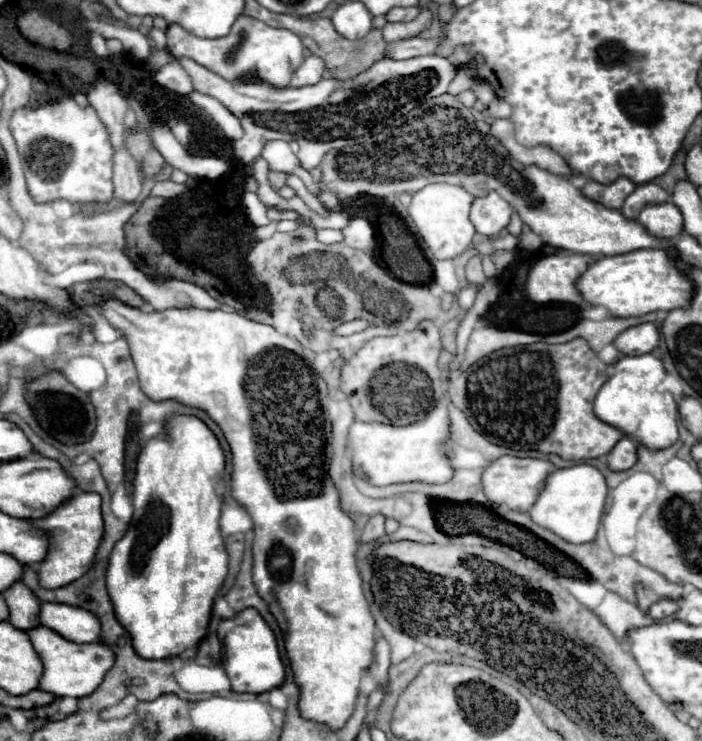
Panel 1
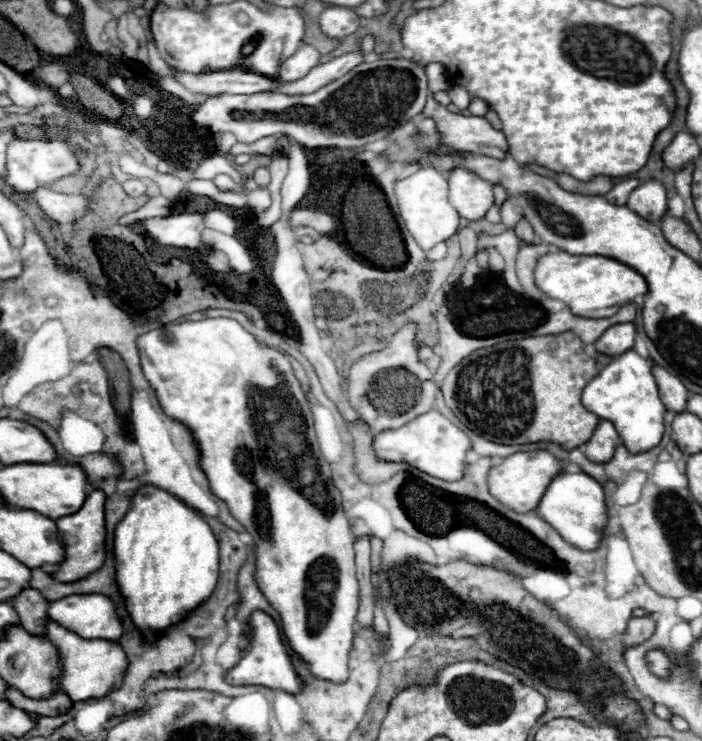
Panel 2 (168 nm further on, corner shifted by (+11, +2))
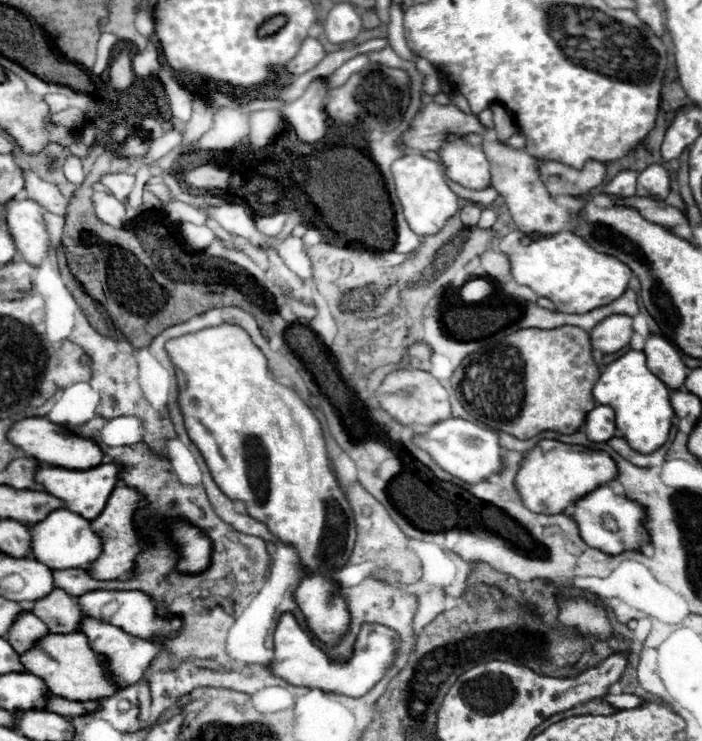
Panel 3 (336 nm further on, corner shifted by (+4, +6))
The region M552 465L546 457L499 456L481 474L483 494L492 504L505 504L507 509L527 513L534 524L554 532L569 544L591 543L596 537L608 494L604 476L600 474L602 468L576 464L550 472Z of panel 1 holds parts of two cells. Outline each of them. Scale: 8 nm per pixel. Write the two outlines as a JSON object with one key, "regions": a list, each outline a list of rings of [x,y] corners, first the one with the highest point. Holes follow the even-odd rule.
{"regions":[[[[499,456],[494,462],[490,462],[481,474],[481,485],[485,498],[492,504],[498,504],[510,510],[527,513],[544,485],[545,478],[552,470],[553,463],[545,458],[526,458],[517,456]]],[[[576,464],[549,472],[532,508],[527,512],[532,522],[554,532],[569,544],[591,543],[596,537],[604,500],[608,494],[604,476],[600,474],[602,468],[598,469],[590,464]]]]}

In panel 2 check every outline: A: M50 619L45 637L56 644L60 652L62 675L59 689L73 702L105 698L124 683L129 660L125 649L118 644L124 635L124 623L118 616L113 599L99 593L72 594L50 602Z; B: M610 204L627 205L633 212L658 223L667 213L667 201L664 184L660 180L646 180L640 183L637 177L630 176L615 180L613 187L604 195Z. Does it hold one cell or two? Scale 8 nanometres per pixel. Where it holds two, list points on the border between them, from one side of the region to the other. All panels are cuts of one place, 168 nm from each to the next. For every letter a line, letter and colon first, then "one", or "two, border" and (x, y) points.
A: two, border (50, 621), (56, 621), (87, 638), (99, 637), (117, 641)
B: two, border (639, 182), (628, 194), (627, 204)

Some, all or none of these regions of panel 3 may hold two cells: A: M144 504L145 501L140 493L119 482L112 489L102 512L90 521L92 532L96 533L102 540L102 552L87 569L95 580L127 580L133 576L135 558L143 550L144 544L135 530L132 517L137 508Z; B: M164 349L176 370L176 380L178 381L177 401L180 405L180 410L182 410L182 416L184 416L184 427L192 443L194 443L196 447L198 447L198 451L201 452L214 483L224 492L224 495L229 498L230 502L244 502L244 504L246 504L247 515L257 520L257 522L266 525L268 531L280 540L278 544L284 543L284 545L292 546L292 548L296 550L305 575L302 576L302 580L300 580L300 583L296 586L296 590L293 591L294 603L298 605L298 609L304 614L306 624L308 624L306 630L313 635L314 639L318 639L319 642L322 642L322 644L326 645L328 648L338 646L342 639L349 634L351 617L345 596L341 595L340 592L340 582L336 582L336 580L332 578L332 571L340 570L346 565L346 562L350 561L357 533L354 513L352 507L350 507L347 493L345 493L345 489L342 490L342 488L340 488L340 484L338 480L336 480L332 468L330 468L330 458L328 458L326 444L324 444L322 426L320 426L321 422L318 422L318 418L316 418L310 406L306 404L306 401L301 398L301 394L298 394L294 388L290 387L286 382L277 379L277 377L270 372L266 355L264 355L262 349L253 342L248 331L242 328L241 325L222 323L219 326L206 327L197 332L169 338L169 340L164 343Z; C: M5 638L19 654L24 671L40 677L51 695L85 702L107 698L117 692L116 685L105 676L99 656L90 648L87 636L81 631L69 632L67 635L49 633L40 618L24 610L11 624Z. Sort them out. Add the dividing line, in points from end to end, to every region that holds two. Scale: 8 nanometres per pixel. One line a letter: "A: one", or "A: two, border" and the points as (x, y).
A: one
B: one
C: two, border (48, 633), (38, 638), (19, 655)

